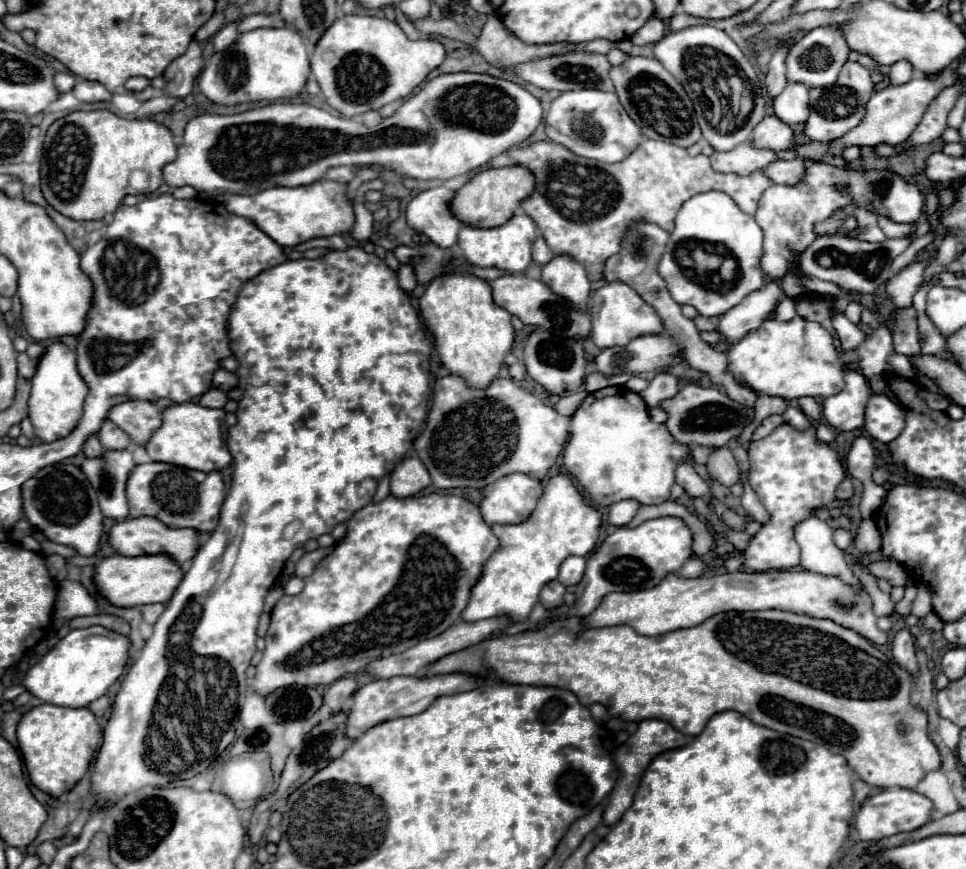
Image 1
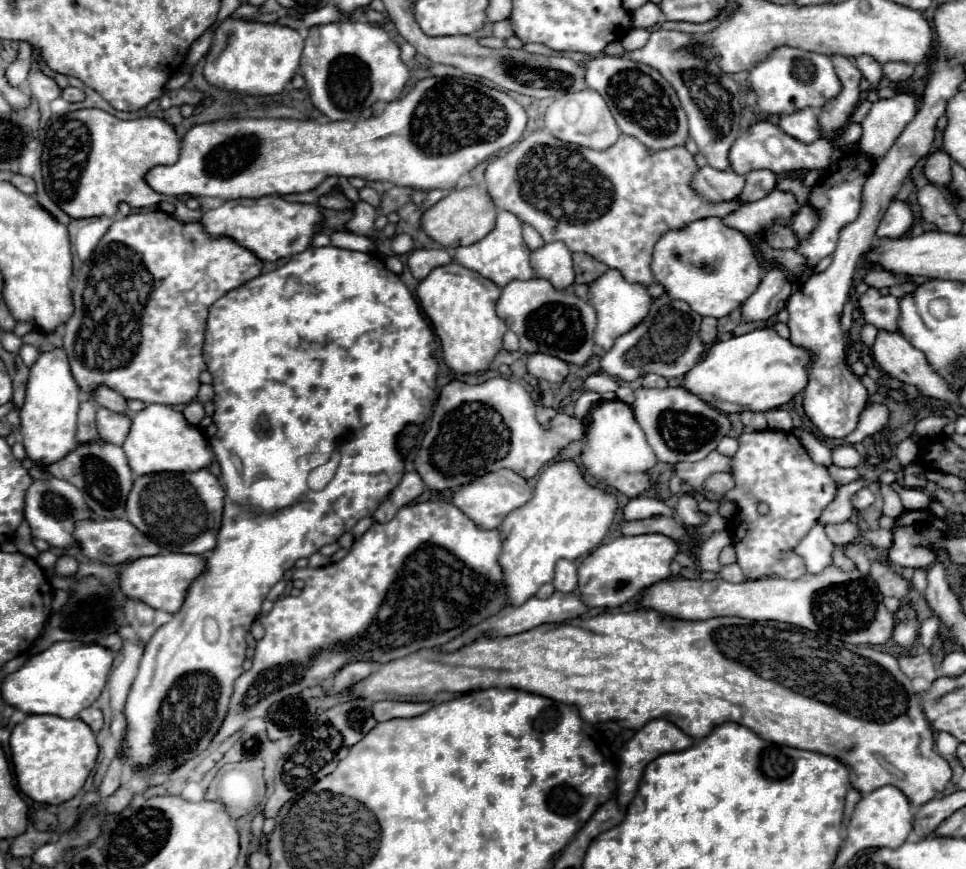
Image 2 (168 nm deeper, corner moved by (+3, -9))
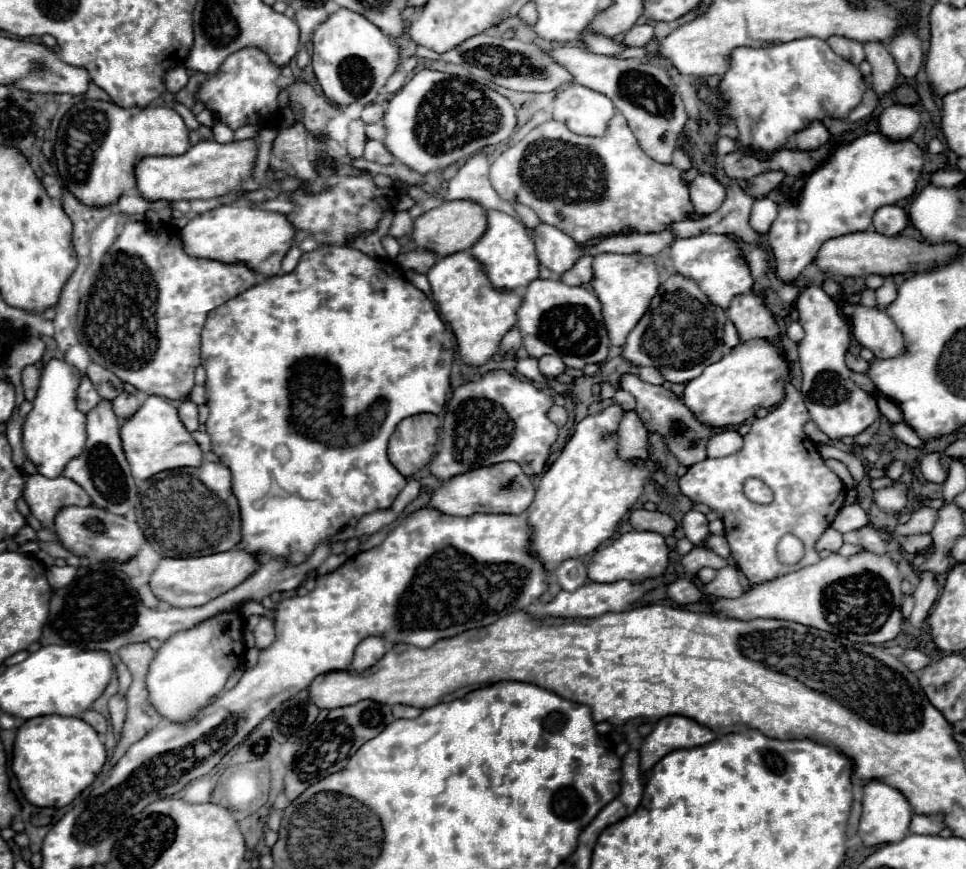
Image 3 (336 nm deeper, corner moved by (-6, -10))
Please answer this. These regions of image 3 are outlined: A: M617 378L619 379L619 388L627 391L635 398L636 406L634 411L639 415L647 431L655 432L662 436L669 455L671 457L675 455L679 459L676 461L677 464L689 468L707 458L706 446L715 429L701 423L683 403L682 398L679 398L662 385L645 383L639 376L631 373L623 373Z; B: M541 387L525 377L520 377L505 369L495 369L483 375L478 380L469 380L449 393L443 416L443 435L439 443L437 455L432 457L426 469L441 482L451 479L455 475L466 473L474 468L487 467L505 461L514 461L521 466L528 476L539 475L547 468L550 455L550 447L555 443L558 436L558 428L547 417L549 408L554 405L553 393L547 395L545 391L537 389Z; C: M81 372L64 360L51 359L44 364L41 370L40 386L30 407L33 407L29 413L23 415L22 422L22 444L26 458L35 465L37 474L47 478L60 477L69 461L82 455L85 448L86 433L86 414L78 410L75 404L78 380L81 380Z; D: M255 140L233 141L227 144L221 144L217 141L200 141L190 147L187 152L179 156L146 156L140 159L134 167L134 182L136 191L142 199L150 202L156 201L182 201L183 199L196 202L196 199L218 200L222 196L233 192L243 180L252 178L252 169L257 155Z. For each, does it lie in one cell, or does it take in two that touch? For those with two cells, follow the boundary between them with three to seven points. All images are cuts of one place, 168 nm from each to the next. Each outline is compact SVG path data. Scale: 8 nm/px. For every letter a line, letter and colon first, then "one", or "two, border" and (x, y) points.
A: one
B: one
C: one
D: one

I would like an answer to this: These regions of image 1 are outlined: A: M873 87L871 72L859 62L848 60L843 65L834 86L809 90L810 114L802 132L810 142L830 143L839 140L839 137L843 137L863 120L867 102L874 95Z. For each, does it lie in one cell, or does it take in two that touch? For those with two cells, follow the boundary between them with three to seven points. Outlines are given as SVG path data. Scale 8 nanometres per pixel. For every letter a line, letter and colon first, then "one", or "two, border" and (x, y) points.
A: one

